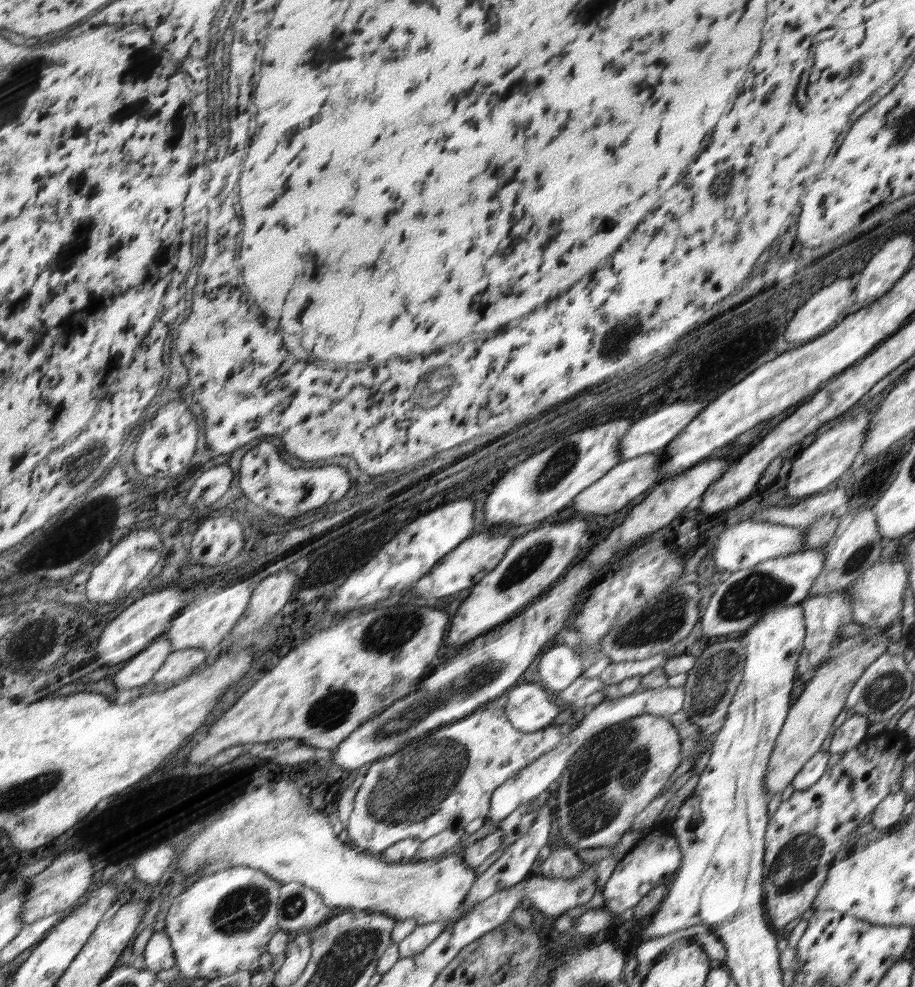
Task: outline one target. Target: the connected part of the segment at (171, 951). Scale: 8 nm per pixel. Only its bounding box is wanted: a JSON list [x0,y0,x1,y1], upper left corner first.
[140,930,177,970]

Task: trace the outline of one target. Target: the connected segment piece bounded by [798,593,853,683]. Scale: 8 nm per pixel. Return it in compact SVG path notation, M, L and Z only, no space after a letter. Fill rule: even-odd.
M838 593L837 595L808 596L800 603L800 606L805 615L805 640L804 652L801 653L801 660L798 661L798 670L802 673L802 680L807 683L819 670L821 662L825 662L827 656L831 656L833 648L837 646L837 641L841 640L837 630L841 626L853 622L853 612L851 611L853 602L848 595Z

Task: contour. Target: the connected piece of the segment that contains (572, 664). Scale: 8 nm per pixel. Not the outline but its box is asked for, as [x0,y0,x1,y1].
[533,643,583,693]

